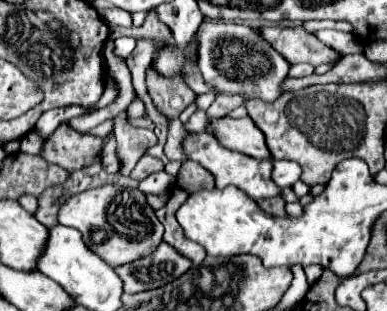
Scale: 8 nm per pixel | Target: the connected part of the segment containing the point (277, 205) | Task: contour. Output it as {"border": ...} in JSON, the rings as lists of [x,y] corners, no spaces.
{"border":[[[269,197],[269,199],[263,199],[263,201],[257,201],[257,205],[263,209],[263,211],[267,211],[267,213],[271,213],[271,215],[285,215],[285,201],[281,199],[281,197]]]}

